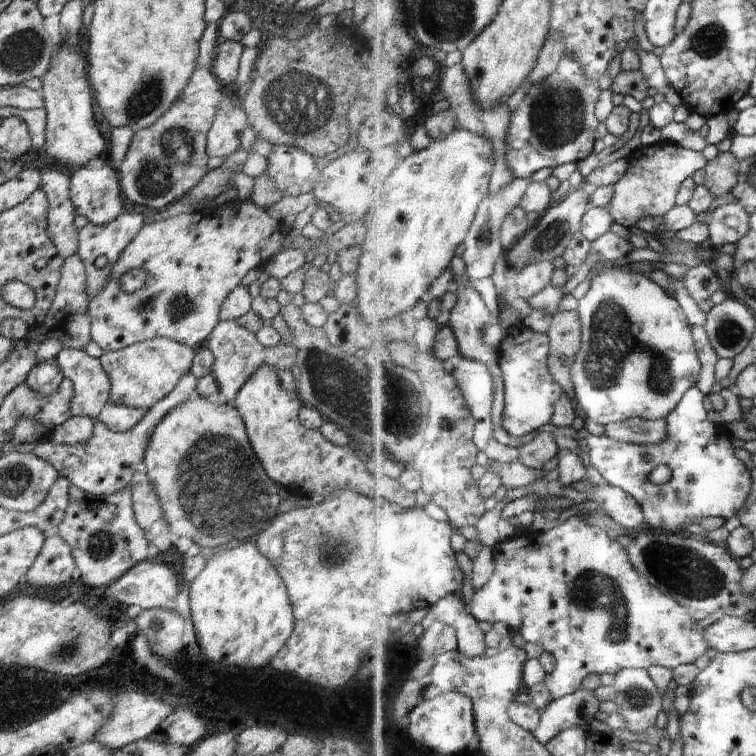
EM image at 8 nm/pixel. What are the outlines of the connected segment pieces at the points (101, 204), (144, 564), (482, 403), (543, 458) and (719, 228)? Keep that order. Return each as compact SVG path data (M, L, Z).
M105 164L95 170L89 167L77 168L69 176L69 199L76 215L86 217L90 223L105 225L116 220L124 212L124 196L119 185L120 176L113 165Z
M154 557L139 562L128 572L125 572L120 578L117 578L110 586L104 590L104 598L110 598L114 602L132 606L138 604L144 609L166 609L176 611L174 598L181 591L181 579L166 564L156 562Z
M462 358L462 364L455 366L454 376L458 378L460 388L478 420L476 428L476 444L484 451L493 442L494 430L494 402L496 402L496 385L493 371L483 362Z
M548 430L537 432L535 439L520 448L519 461L531 469L544 468L561 450L552 433Z
M721 205L710 214L710 238L716 246L736 245L751 231L750 220L744 205Z

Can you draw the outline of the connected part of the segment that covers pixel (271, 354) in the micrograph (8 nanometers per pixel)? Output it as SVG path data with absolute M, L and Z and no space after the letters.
M219 321L207 338L207 348L214 357L212 373L219 392L224 396L224 402L230 405L234 404L238 391L260 366L268 365L276 371L290 370L295 365L297 355L296 349L292 345L280 344L270 348L262 346L255 333L246 330L236 321Z

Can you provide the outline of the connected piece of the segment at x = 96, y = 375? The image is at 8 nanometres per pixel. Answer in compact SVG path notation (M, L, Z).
M63 348L57 361L63 378L73 382L69 408L71 417L82 415L96 419L109 402L111 389L99 359L90 356L84 349Z

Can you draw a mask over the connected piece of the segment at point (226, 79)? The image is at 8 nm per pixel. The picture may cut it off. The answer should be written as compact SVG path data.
M220 39L213 62L213 73L220 78L220 84L234 86L238 76L238 62L242 54L241 43L228 42Z

